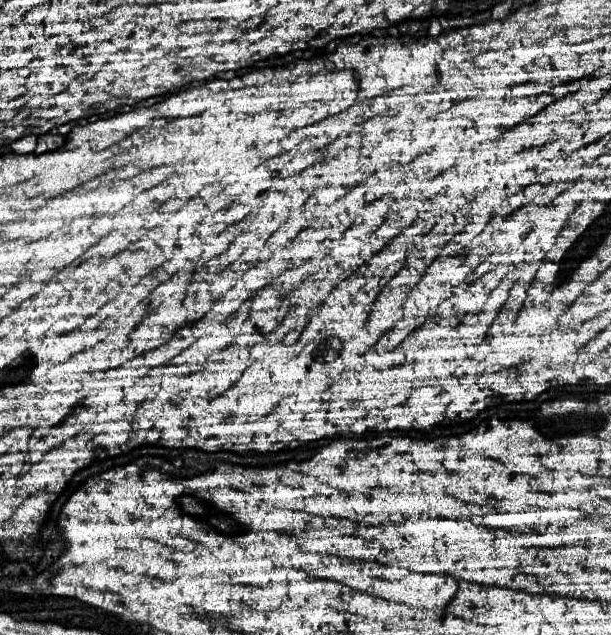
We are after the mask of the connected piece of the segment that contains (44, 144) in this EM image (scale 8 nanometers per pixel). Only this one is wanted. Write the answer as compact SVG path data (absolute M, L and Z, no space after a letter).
M43 134L38 136L34 153L42 154L57 150L63 146L63 142L65 142L65 138L61 134Z

